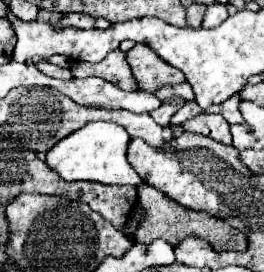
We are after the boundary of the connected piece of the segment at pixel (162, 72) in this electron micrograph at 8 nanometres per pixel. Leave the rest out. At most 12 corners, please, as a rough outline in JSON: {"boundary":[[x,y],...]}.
{"boundary":[[136,44],[126,60],[140,90],[184,82],[184,74]]}

